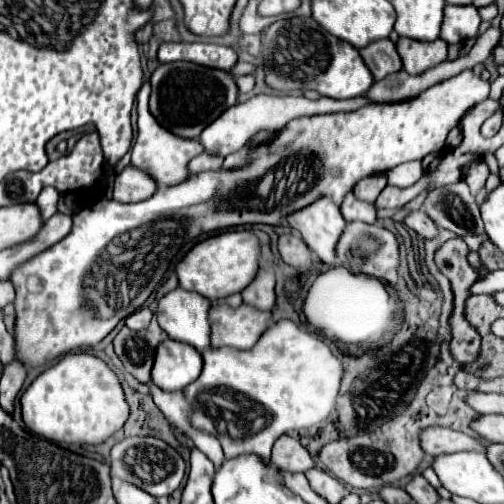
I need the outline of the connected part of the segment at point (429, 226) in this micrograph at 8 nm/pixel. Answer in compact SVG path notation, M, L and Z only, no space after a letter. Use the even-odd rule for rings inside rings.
M411 211L403 223L413 229L417 235L421 235L423 239L433 239L437 235L437 225L423 213L423 211Z

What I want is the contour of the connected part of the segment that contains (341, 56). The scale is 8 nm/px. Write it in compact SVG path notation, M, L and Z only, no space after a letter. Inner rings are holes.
M287 17L281 21L275 21L269 25L269 29L261 35L261 45L265 53L265 85L273 91L307 91L315 89L319 95L333 97L333 99L351 99L363 95L373 85L373 75L363 63L359 51L349 45L347 41L341 41L333 37L331 33L323 31L319 23L315 23L313 17ZM301 27L311 27L313 35L307 35L307 39L301 35Z

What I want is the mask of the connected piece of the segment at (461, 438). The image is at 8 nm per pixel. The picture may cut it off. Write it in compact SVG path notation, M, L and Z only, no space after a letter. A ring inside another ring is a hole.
M433 425L431 429L421 429L421 447L427 455L457 453L457 451L485 451L485 445L471 435Z

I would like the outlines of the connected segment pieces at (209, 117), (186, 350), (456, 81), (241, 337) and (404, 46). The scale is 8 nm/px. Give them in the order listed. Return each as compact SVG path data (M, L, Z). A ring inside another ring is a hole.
M185 61L159 65L151 75L151 87L153 93L149 99L149 109L155 115L155 119L175 135L189 137L189 139L199 137L205 125L213 123L225 109L237 103L237 85L231 73L201 67L201 75L199 75L199 65L185 63Z
M165 339L157 345L157 357L153 363L151 379L163 391L181 391L195 381L203 369L203 359L191 345Z
M465 69L459 75L421 91L417 97L411 97L407 101L371 103L357 111L295 118L281 129L281 133L271 143L249 149L253 161L247 167L235 171L207 171L201 175L193 175L175 187L157 189L157 193L151 199L141 203L123 205L113 199L99 199L91 203L89 207L73 215L73 229L65 239L61 239L47 251L39 253L31 261L15 269L15 273L11 275L11 283L15 285L17 291L15 357L25 367L29 365L39 367L57 359L61 353L65 355L73 349L97 345L105 335L113 331L113 327L123 317L131 315L147 301L155 285L163 279L169 263L173 259L179 259L199 235L213 233L225 227L249 225L249 223L277 225L289 213L303 209L305 205L313 203L323 195L331 197L339 205L345 193L349 193L359 179L373 173L385 173L401 163L419 161L429 153L445 149L447 133L461 121L461 117L473 105L487 99L487 95L489 95L489 83L477 77L471 69ZM123 235L131 239L131 243L125 245L135 245L135 247L117 247L115 243L111 243L113 239L119 239ZM125 297L131 297L131 303L129 307L119 309Z
M215 303L209 311L209 325L211 325L211 347L235 347L235 349L251 349L261 333L269 327L271 313L253 309L251 305L241 303L239 307L229 307L227 303Z
M399 37L397 53L401 55L403 69L411 75L419 75L425 69L447 59L447 43L443 39L413 41L407 37Z

